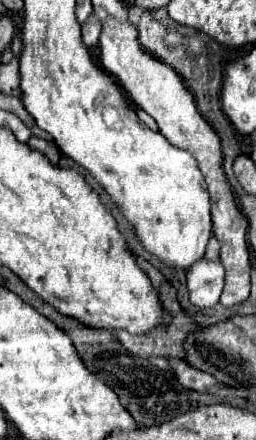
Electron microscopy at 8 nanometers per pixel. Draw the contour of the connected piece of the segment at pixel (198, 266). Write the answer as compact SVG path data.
M202 256L188 268L186 278L190 302L194 306L212 308L220 300L224 288L224 266L220 260L208 260Z

